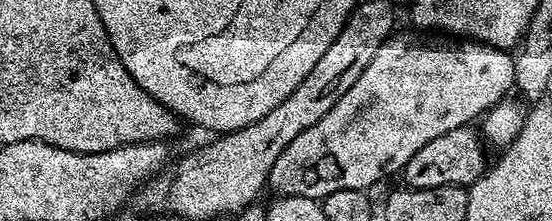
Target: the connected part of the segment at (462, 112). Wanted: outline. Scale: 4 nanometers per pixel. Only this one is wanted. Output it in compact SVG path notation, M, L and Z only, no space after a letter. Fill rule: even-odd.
M399 31L388 37L387 41L377 51L377 55L373 55L369 67L365 67L365 71L361 71L357 83L353 83L353 87L349 87L349 91L345 91L345 95L341 95L341 99L337 99L337 103L333 103L333 107L329 107L327 114L321 119L317 119L317 123L313 123L313 127L301 131L301 135L297 135L297 139L293 139L293 143L289 143L289 147L285 147L285 151L281 151L281 155L277 155L277 163L273 163L273 171L269 182L270 188L272 190L276 189L274 191L276 194L285 197L322 199L333 191L345 191L346 189L370 190L370 185L377 184L382 177L391 177L394 173L395 176L402 174L405 163L409 163L409 159L413 159L413 155L417 155L417 151L421 151L421 147L425 147L425 143L430 143L432 139L445 135L445 131L453 131L462 125L471 125L478 122L487 110L492 109L494 105L510 94L507 92L512 92L515 89L515 58L508 50L494 49L492 45L482 45L479 41L470 39L448 39L443 35L423 36L415 31L410 32L402 33L402 31Z

